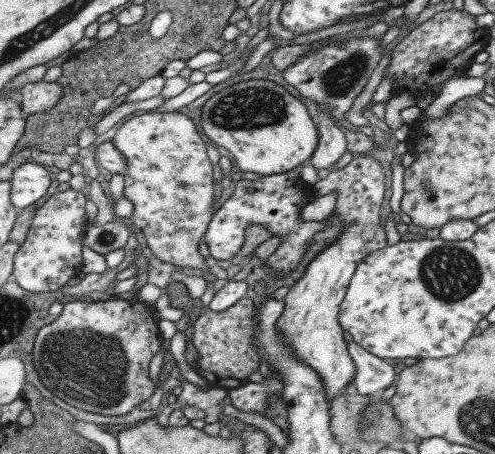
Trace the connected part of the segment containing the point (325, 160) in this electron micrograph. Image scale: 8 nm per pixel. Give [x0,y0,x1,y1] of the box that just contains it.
[308,104,346,169]

